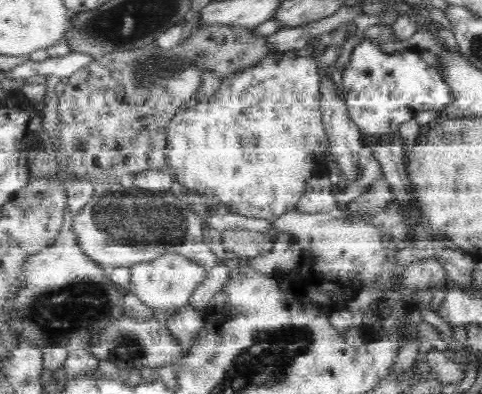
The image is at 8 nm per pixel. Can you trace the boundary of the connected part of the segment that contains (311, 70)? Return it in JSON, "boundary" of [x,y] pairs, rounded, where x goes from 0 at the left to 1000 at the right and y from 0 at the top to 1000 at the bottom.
{"boundary":[[[710,112],[705,117],[676,114],[662,135],[635,142],[635,147],[606,145],[589,132],[575,132],[568,140],[568,152],[552,152],[552,162],[544,162],[544,168],[515,173],[490,190],[477,190],[473,198],[461,201],[456,223],[444,249],[421,261],[411,259],[402,272],[386,269],[353,307],[346,325],[346,360],[340,376],[340,396],[344,401],[342,416],[355,431],[359,452],[384,470],[394,487],[409,490],[411,497],[423,497],[436,510],[438,525],[459,533],[463,520],[471,520],[477,541],[571,561],[577,548],[583,548],[595,533],[612,528],[618,510],[635,492],[641,457],[678,439],[674,416],[683,386],[683,360],[674,343],[670,284],[666,277],[670,251],[666,231],[670,195],[666,178],[697,160],[705,137],[710,137]]]}

